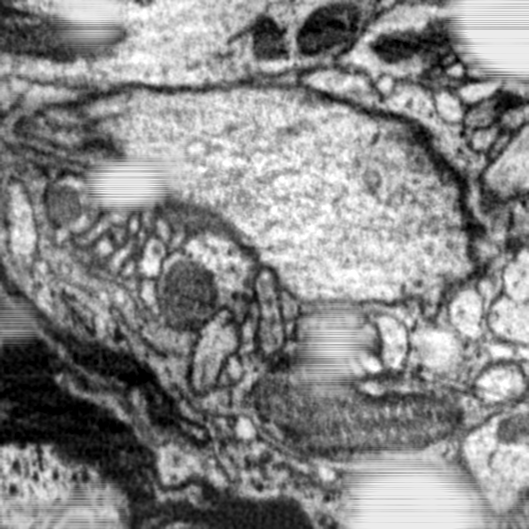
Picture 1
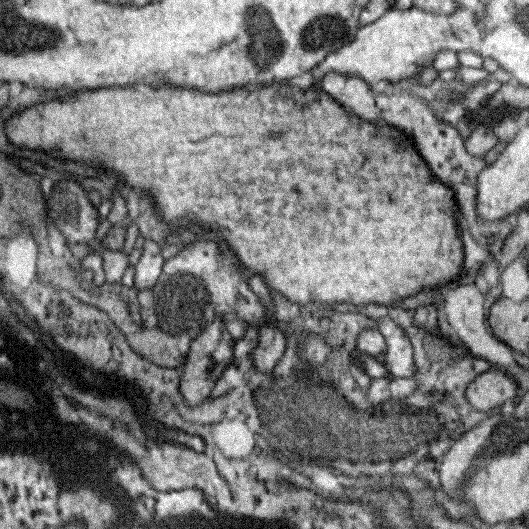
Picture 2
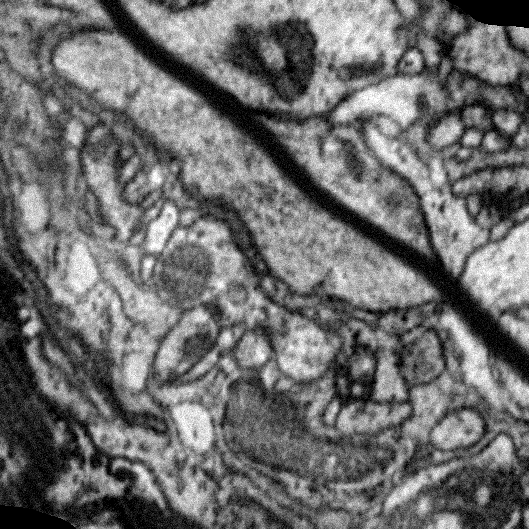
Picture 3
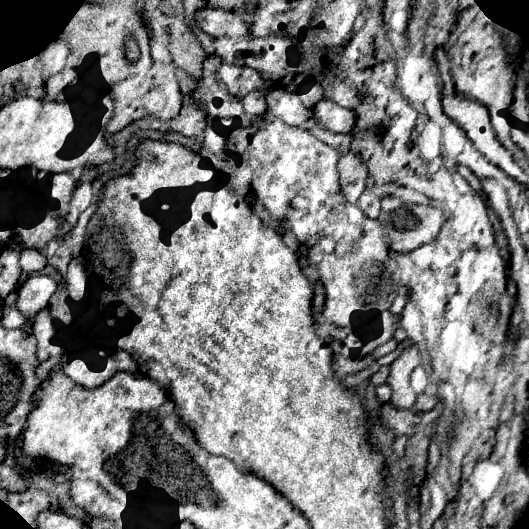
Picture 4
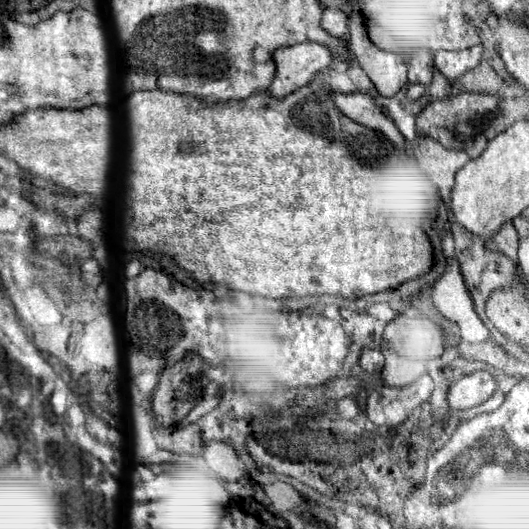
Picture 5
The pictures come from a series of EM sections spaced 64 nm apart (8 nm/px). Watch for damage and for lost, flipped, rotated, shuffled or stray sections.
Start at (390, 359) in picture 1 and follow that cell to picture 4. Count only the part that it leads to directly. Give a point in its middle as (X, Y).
(240, 80)

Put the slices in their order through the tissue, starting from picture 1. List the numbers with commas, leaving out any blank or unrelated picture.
1, 2, 3, 5, 4

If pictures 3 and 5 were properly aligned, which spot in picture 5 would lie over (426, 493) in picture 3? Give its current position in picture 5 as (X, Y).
(468, 447)

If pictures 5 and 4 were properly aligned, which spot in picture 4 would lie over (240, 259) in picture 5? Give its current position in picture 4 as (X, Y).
(260, 271)

